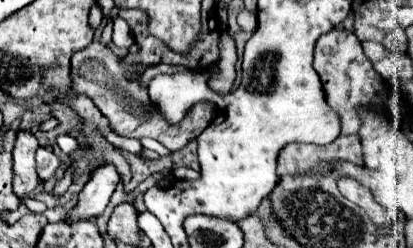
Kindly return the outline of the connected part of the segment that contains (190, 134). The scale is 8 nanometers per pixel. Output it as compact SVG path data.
M92 41L88 47L74 53L70 61L70 89L78 89L78 93L84 93L90 97L96 107L108 117L110 127L124 137L152 137L160 141L168 149L182 149L188 141L196 139L212 121L212 105L202 101L196 103L190 113L184 117L178 125L168 125L162 115L156 111L156 107L148 99L148 91L138 85L138 81L126 81L124 69L120 67L120 57L116 57L108 47L100 45L98 41Z

